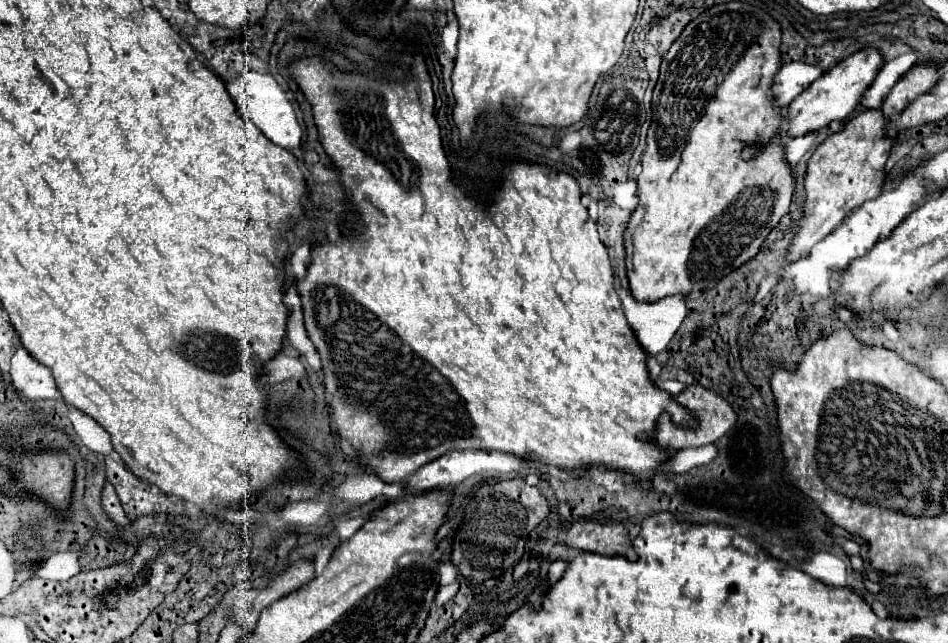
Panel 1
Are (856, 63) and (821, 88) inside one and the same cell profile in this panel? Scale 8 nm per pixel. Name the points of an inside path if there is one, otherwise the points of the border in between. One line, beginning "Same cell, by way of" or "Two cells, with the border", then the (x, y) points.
Same cell, by way of (833, 85)

